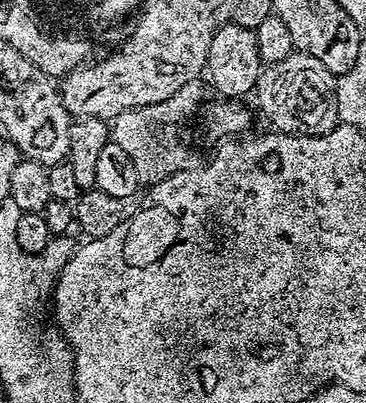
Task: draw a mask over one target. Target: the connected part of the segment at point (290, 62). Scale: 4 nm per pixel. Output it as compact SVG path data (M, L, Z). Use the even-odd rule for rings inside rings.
M293 51L286 59L261 68L254 90L255 108L264 112L271 128L278 133L295 133L298 137L320 137L341 124L336 102L336 77L314 55Z

